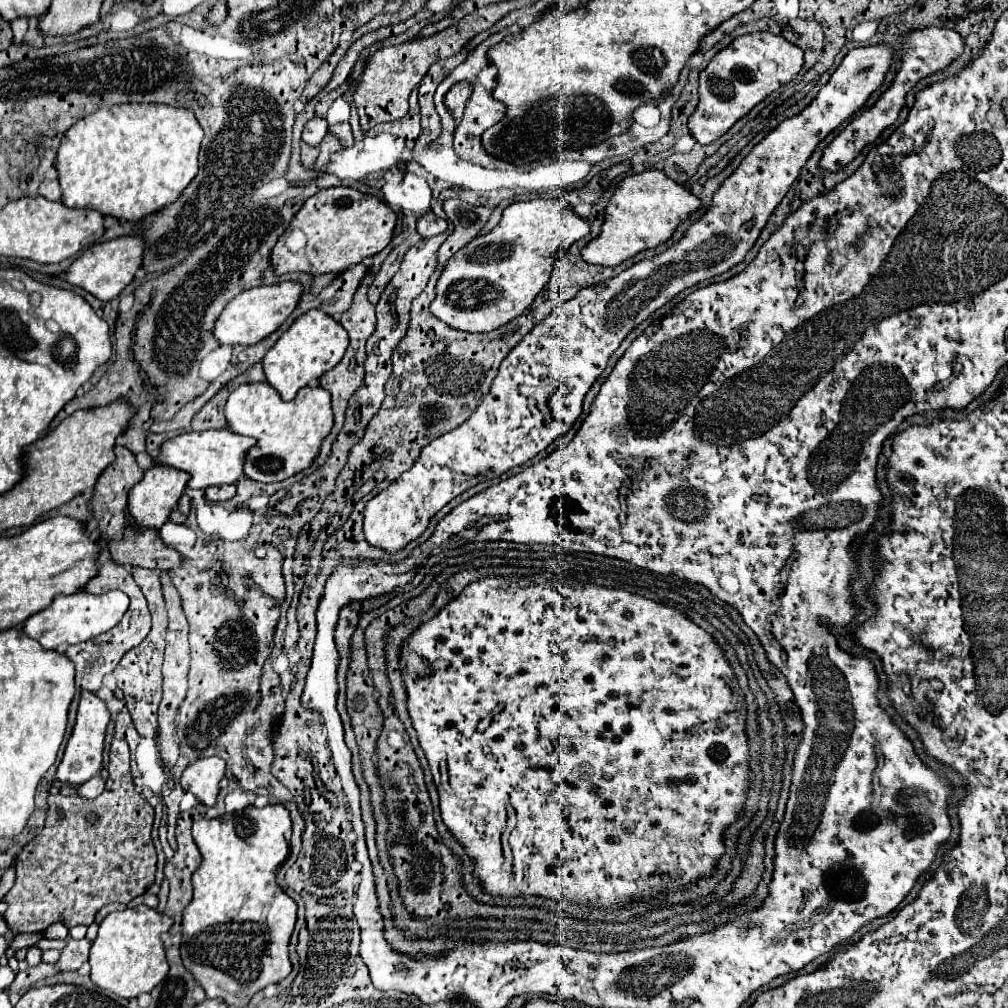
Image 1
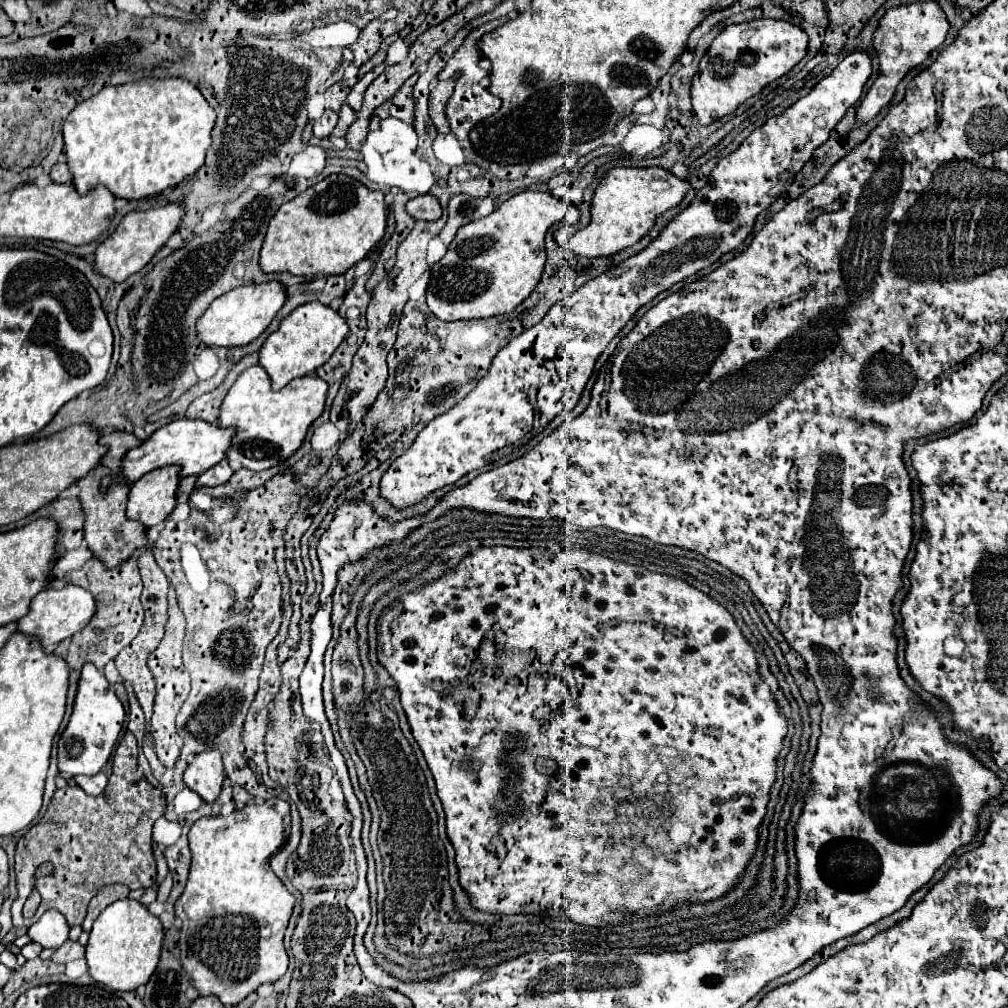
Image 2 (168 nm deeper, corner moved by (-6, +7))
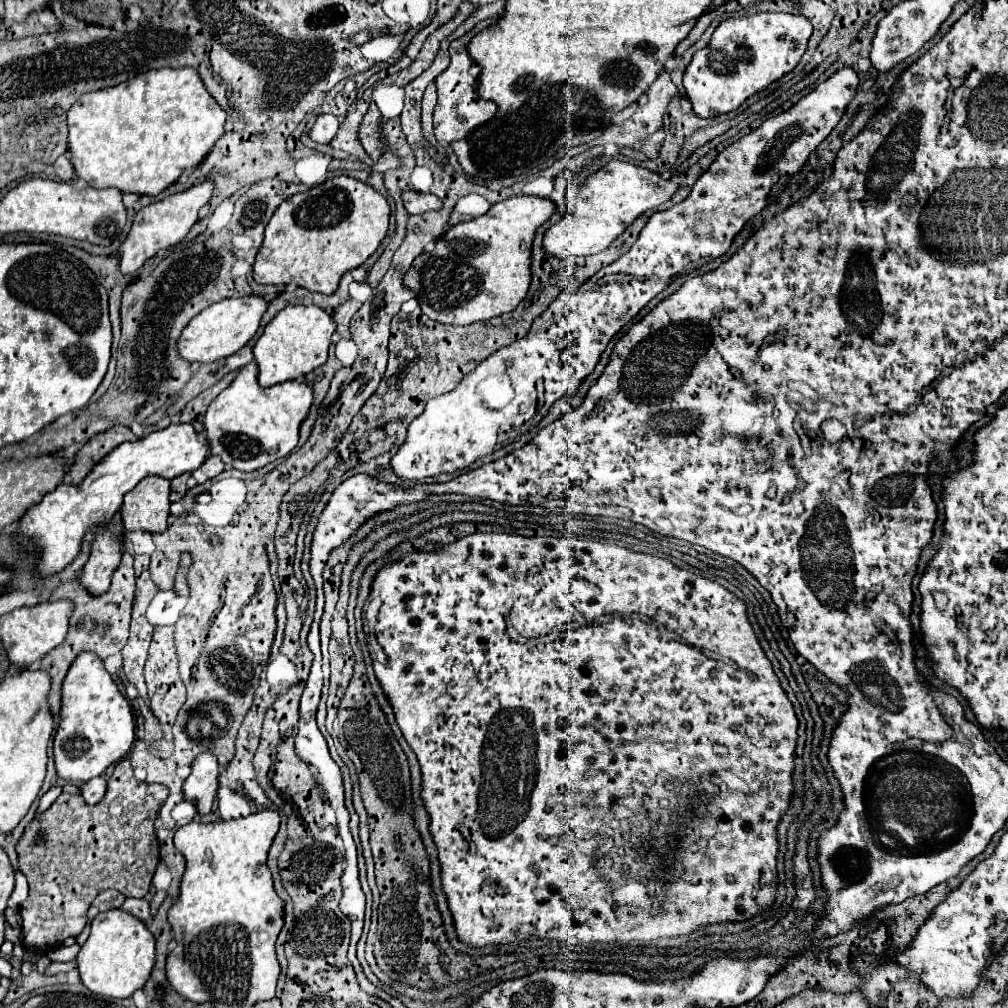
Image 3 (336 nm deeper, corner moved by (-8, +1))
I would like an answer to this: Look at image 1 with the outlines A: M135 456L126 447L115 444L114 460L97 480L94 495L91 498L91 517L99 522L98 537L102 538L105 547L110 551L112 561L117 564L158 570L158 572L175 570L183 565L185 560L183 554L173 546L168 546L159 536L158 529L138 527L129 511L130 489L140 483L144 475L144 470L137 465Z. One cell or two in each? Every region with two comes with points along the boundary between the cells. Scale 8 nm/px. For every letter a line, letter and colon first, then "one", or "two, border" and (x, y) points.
A: one

